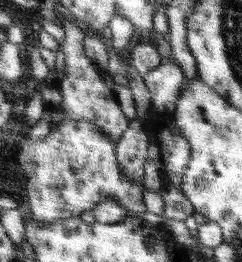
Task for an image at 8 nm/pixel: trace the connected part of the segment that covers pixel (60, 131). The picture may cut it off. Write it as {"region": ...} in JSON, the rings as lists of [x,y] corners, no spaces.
{"region":[[[61,120],[55,126],[55,130],[49,132],[41,142],[27,141],[21,149],[21,157],[18,158],[17,163],[21,166],[23,177],[27,179],[23,195],[27,197],[33,219],[41,224],[80,218],[83,212],[94,210],[94,207],[103,201],[119,203],[128,213],[148,216],[143,200],[143,191],[147,189],[143,186],[143,181],[135,182],[134,179],[122,174],[118,165],[116,142],[106,137],[97,125],[90,121]]]}

